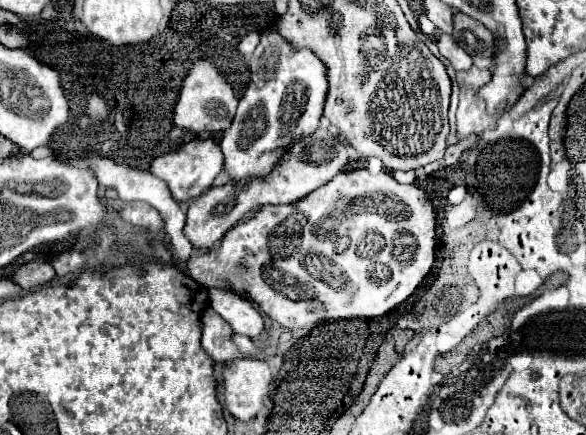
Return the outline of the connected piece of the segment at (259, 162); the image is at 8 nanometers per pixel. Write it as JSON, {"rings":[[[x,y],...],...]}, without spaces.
{"rings":[[[266,32],[250,60],[252,82],[240,98],[236,118],[220,142],[224,172],[232,182],[266,178],[298,140],[318,130],[328,92],[326,68],[310,50],[294,50],[278,32]]]}

